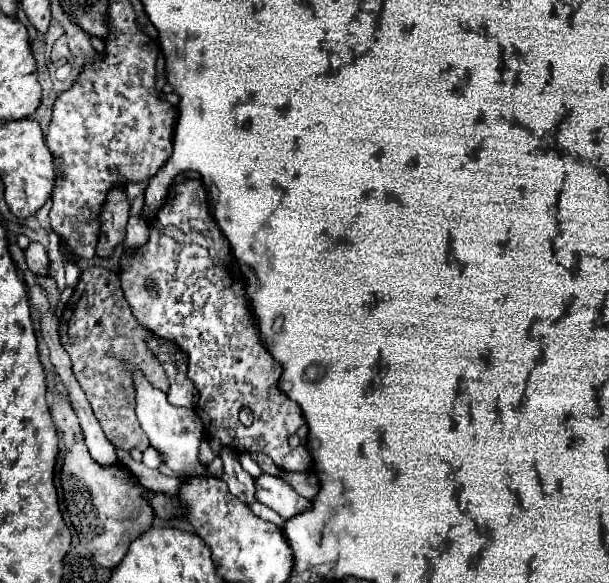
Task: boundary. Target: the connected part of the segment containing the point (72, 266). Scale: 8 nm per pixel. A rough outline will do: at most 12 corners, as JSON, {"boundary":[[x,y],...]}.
{"boundary":[[66,258],[66,282],[76,286],[80,278],[78,262]]}

